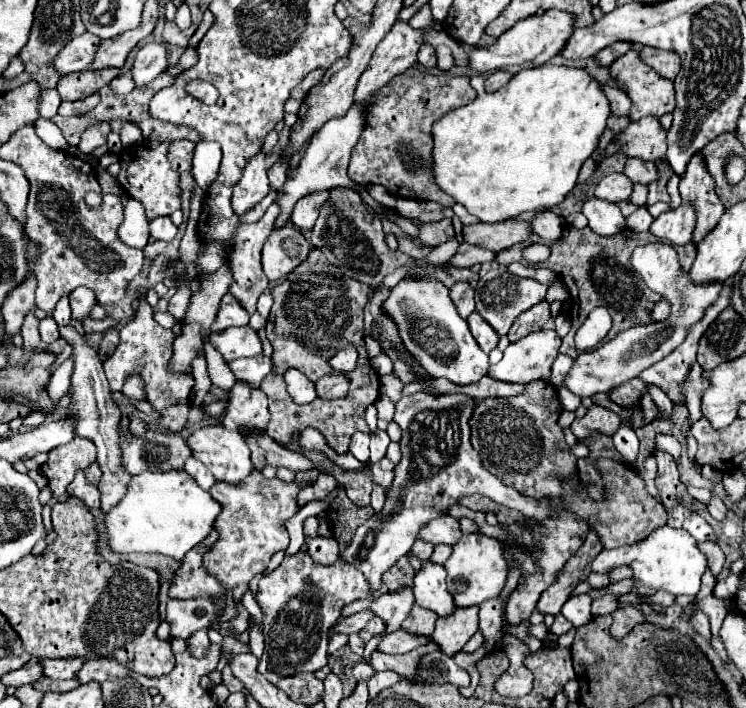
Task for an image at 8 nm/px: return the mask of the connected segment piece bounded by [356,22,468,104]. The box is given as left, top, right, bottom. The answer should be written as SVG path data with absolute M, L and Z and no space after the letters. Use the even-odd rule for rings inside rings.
M396 22L396 24L392 26L392 30L390 30L390 32L382 38L382 42L376 46L374 56L372 56L368 68L362 72L362 76L360 76L360 80L358 80L358 88L356 88L356 102L360 104L362 100L366 100L366 96L370 96L370 92L386 86L396 74L402 74L406 68L414 66L414 64L416 64L416 54L418 54L418 50L420 50L424 44L432 44L432 46L444 44L451 49L455 65L462 67L468 65L468 54L464 52L459 42L456 42L456 40L446 34L446 31L414 30L408 22Z

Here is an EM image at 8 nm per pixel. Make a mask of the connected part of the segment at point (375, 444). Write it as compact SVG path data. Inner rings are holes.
M382 430L372 432L372 450L370 450L372 454L370 454L370 460L376 462L376 460L384 458L386 446L388 446L388 436L386 436L386 432L382 432Z

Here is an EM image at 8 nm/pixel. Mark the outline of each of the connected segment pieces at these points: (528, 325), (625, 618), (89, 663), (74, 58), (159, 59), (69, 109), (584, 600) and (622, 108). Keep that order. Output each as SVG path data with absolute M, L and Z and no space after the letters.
M544 300L544 302L536 304L534 308L522 312L522 314L514 320L514 324L512 324L510 332L508 332L508 340L510 340L510 342L518 342L520 338L528 336L530 332L540 330L550 318L552 318L552 314L550 314L550 304Z
M620 606L612 614L612 618L614 618L614 622L610 626L610 636L620 640L630 632L630 628L634 628L634 624L640 624L644 620L644 614L636 606L626 606L626 608Z
M94 658L94 660L84 660L82 668L76 674L76 680L80 684L86 682L104 682L104 680L116 680L122 676L128 676L130 672L126 672L126 666L122 664L114 664L114 660L106 660L106 658Z
M84 32L68 40L50 64L58 70L60 76L80 72L82 68L86 68L86 64L90 64L90 56L94 56L94 44L98 44L98 36L90 36L90 32Z
M148 42L144 44L134 60L134 80L136 86L148 84L154 80L154 76L162 74L166 70L166 48L160 42Z
M96 92L82 98L82 100L76 100L76 102L62 102L58 114L60 116L80 116L82 112L88 112L90 108L94 108L94 104L98 104L98 94Z
M574 594L568 598L568 602L562 606L562 614L568 622L572 622L572 626L584 626L592 620L592 612L590 612L590 604L592 598L590 594Z
M600 84L600 88L602 88L602 92L608 96L610 110L612 110L614 116L618 116L618 114L624 116L624 114L628 114L628 110L630 110L630 106L632 106L632 100L630 100L622 90L610 88L608 84Z

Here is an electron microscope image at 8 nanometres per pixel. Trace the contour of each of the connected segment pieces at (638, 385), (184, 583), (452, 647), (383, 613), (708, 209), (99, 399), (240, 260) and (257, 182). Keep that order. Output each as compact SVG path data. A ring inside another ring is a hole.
M634 378L630 386L612 390L610 394L594 396L594 404L600 404L620 416L622 422L630 422L634 430L646 426L648 422L656 420L658 410L652 402L646 384L640 378Z
M198 544L184 556L182 566L174 574L174 580L170 584L170 598L188 600L204 596L220 600L220 596L224 596L224 588L220 586L220 582L212 574L208 574L208 570L202 564L202 558L208 550L210 546Z
M478 606L458 608L454 616L436 620L432 642L438 644L444 654L454 656L462 650L462 646L472 638L476 630L478 630Z
M402 588L398 590L398 594L388 592L380 598L370 598L356 600L352 604L348 604L342 608L341 617L348 617L357 612L366 610L374 610L386 624L386 634L398 630L402 626L402 622L406 620L406 616L410 614L410 608L414 606L414 594L410 588Z
M698 154L690 160L686 174L680 180L680 196L684 204L692 204L696 210L696 228L692 242L698 244L724 214L722 202L714 194L714 180L710 180L710 174L706 168L702 168L702 156Z
M64 326L60 330L60 336L72 344L72 356L74 356L74 374L72 374L72 384L70 384L74 398L68 406L68 416L78 416L76 436L90 438L98 448L98 462L102 464L102 470L104 470L104 476L102 476L98 488L102 492L102 510L106 510L106 508L112 508L114 504L118 504L118 498L122 498L126 494L126 484L132 478L132 476L126 476L126 472L122 472L122 466L118 460L118 424L120 424L122 414L118 410L118 406L110 402L110 388L108 388L108 380L102 370L102 362L100 362L98 354L90 346L86 346L84 336L78 334L70 326Z
M272 204L258 222L242 224L240 228L236 228L236 232L232 236L230 250L228 250L228 266L230 266L230 272L232 272L230 294L240 302L240 306L248 314L256 312L256 300L268 286L268 280L266 280L266 276L262 272L262 264L260 264L260 252L262 252L262 246L264 246L268 234L274 228L274 216L278 216L278 208L274 208L274 204Z
M260 152L260 156L254 156L254 160L248 162L240 182L234 186L234 194L232 194L234 214L240 216L252 210L268 192L270 186L268 186L268 176L264 166L264 154Z

